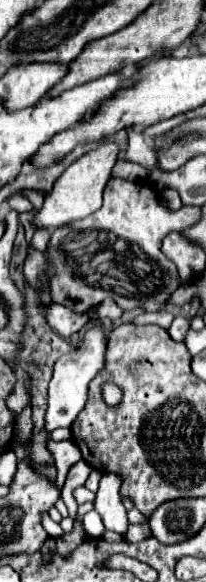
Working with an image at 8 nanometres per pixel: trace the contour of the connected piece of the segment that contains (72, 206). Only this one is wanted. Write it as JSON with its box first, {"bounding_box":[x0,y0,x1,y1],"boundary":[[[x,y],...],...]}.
{"bounding_box":[35,142,119,232],"boundary":[[[101,142],[95,150],[83,154],[77,162],[73,162],[63,174],[61,178],[55,182],[51,194],[45,198],[43,208],[35,214],[35,224],[39,228],[47,228],[49,232],[53,232],[53,228],[59,228],[61,224],[69,224],[73,220],[85,218],[89,214],[93,214],[97,208],[101,208],[101,196],[103,196],[103,188],[109,180],[111,168],[115,164],[115,160],[119,158],[119,148],[117,144],[111,142]]]}

